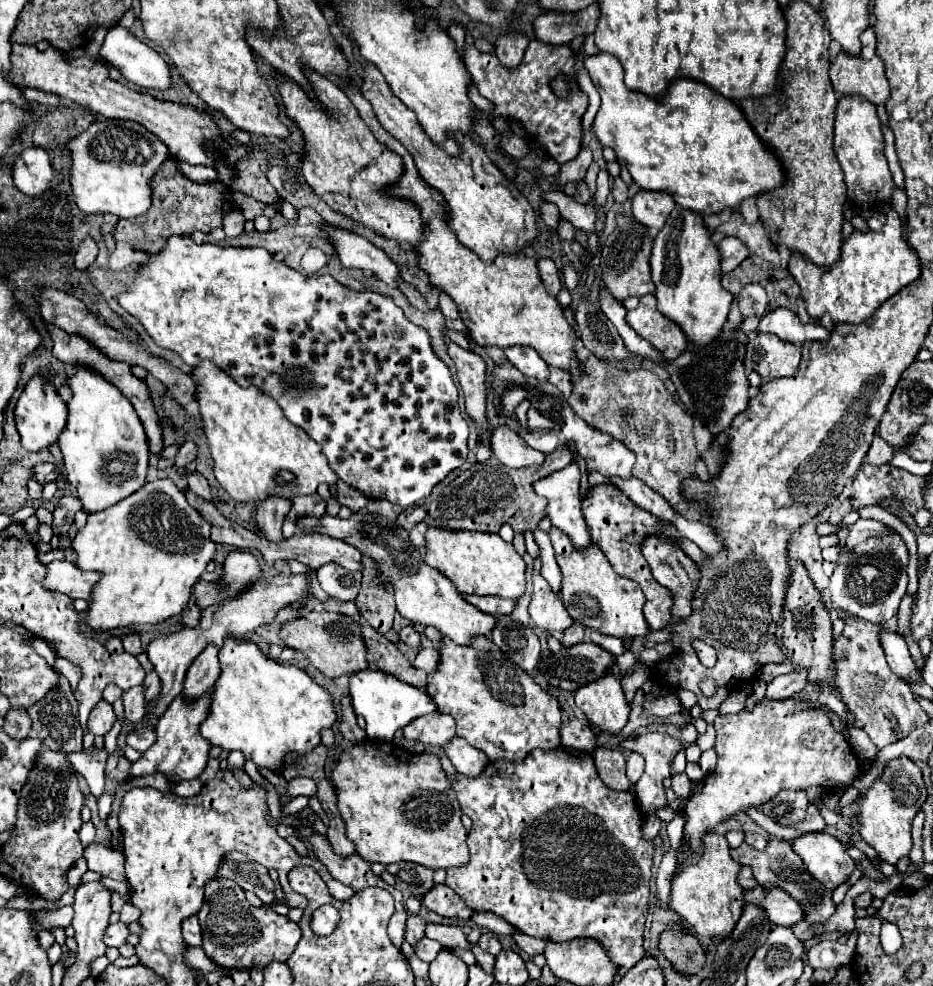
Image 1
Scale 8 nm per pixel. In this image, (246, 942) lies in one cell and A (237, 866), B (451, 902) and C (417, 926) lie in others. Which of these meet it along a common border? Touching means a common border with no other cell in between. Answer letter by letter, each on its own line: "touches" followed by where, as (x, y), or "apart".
A: touches (232, 880)
B: apart
C: apart

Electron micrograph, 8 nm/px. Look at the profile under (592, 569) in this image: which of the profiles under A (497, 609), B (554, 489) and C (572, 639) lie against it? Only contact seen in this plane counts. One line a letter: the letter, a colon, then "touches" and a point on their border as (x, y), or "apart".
A: apart
B: touches (582, 550)
C: touches (582, 624)

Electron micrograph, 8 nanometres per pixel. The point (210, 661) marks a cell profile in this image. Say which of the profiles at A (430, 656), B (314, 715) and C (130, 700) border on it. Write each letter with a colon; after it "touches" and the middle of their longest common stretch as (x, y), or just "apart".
A: apart
B: touches (221, 670)
C: apart

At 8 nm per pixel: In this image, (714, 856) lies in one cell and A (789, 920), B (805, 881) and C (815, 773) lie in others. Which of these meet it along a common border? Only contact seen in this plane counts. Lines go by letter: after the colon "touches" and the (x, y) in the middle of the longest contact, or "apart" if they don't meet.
A: touches (743, 897)
B: touches (734, 859)
C: touches (703, 852)

